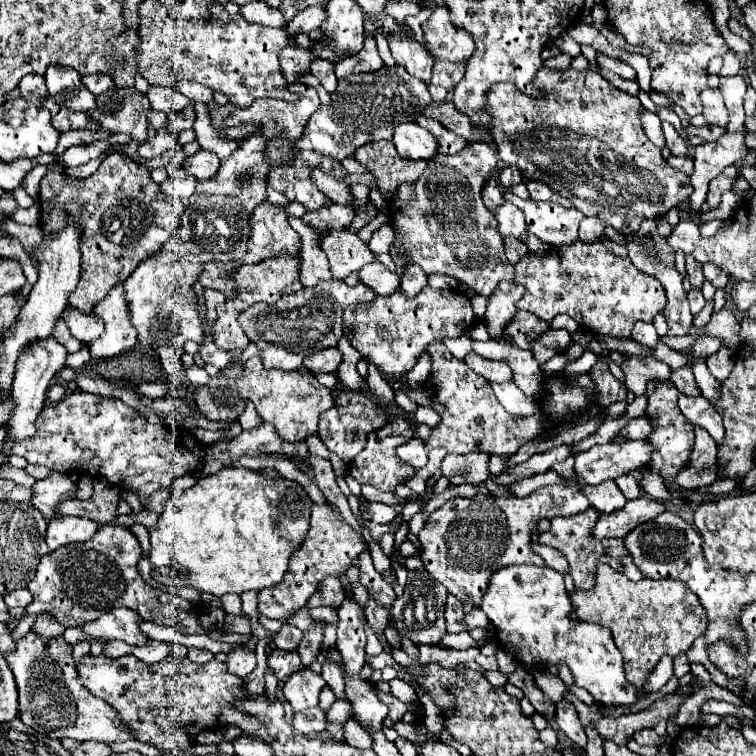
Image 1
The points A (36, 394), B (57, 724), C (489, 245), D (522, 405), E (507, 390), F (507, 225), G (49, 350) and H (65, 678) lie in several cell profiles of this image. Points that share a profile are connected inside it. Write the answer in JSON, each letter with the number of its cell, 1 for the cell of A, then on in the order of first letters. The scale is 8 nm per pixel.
{"A":1,"B":2,"C":3,"D":4,"E":4,"F":5,"G":1,"H":2}

